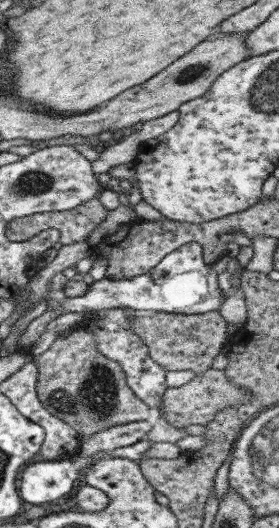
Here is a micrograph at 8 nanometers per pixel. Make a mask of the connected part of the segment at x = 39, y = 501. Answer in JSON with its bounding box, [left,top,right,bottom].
[19,460,85,506]

